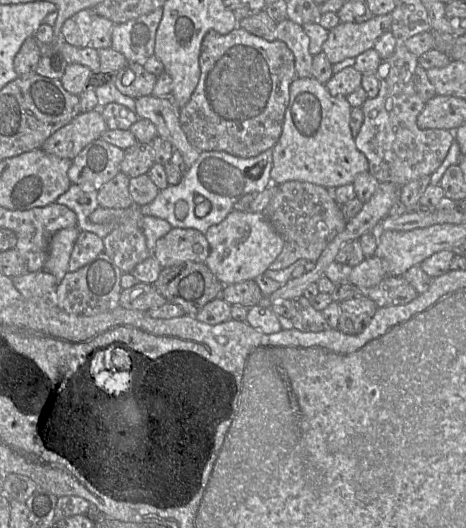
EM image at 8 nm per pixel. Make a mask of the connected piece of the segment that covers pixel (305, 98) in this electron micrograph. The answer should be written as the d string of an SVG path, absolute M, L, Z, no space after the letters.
M297 77L290 86L281 136L272 149L271 182L303 181L334 190L353 183L360 173L368 172L369 162L357 149L351 133L351 108L345 96L332 96L314 77Z

